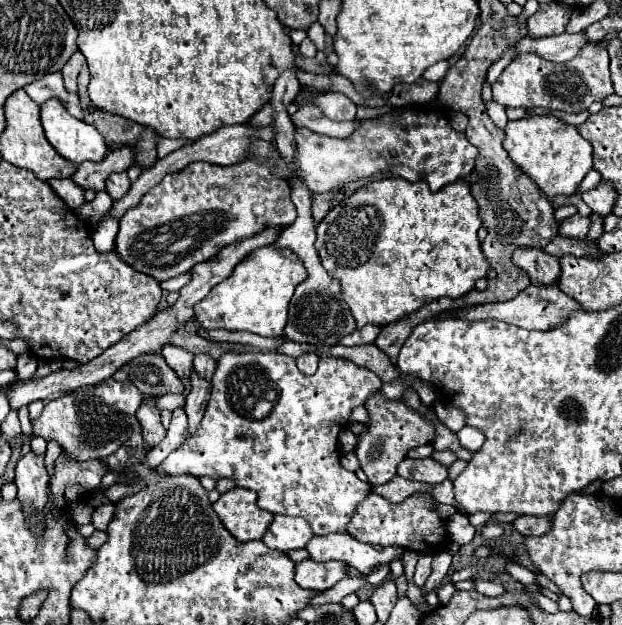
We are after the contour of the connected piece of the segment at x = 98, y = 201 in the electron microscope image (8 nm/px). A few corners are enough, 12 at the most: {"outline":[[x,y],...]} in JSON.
{"outline":[[107,192],[84,203],[76,213],[86,223],[98,223],[112,207]]}

